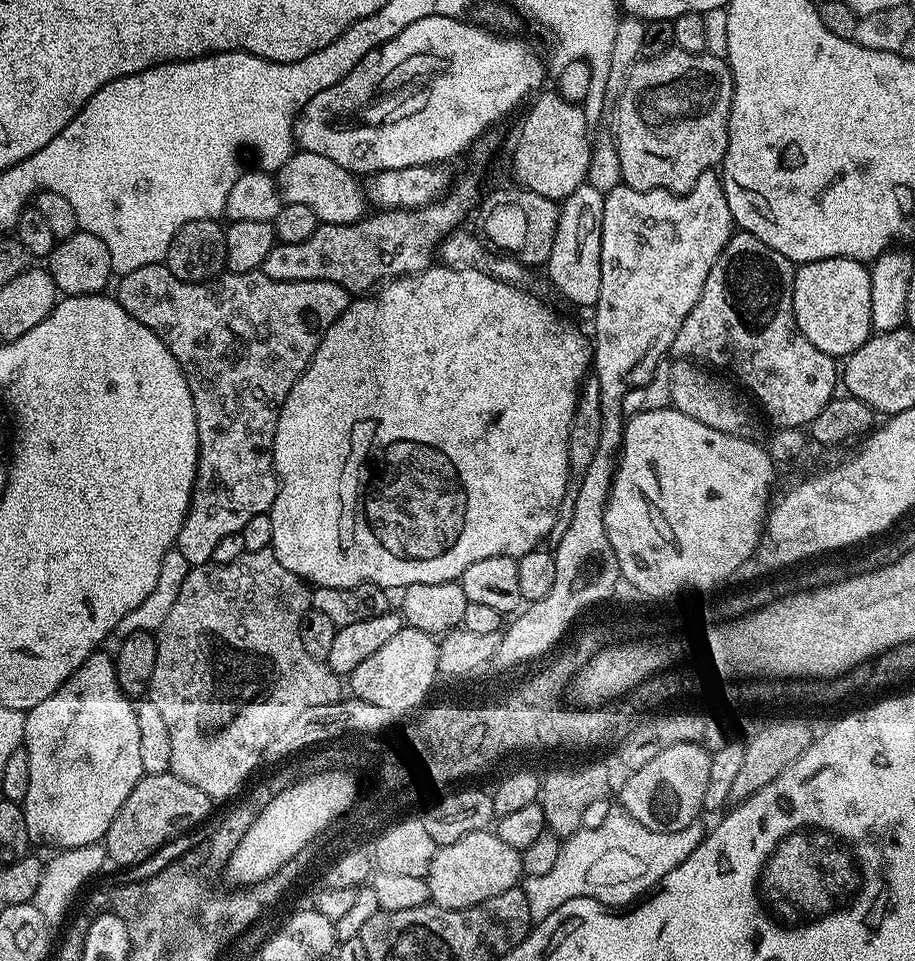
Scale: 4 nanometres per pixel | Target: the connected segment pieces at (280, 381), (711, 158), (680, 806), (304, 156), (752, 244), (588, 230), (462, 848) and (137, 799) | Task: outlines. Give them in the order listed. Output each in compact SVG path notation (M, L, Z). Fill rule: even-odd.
M163 263L142 266L133 272L125 272L119 277L119 280L120 285L117 286L116 292L114 291L115 300L132 315L135 323L154 330L154 334L158 334L158 338L162 338L166 350L170 350L170 354L174 354L178 366L182 366L184 380L190 386L190 394L194 398L194 414L198 422L198 466L196 467L196 481L192 487L192 501L188 507L186 518L182 522L182 530L178 534L175 547L180 549L182 558L186 558L188 565L207 564L212 559L214 546L218 546L218 538L226 538L226 534L240 532L242 526L246 526L246 522L250 522L250 518L258 518L258 514L271 513L278 487L276 467L272 464L272 447L280 411L294 382L298 382L300 375L308 369L308 363L318 350L326 330L330 330L332 323L347 310L350 293L342 286L325 280L278 282L274 278L266 278L266 274L259 270L228 272L217 276L215 280L207 280L205 284L191 284L174 278L174 274L170 274L170 270Z
M669 50L663 56L653 56L651 58L637 59L636 63L628 69L628 74L624 78L623 84L618 89L620 97L616 100L616 113L611 113L610 124L616 131L614 143L618 154L618 166L620 167L620 178L623 183L634 190L666 190L676 196L683 196L685 192L698 182L698 178L704 172L713 171L723 161L728 145L728 119L730 118L730 106L732 105L732 72L728 68L728 61L723 55L711 56L711 51L702 52L681 52L679 50Z
M693 742L670 746L663 754L646 762L642 770L631 773L628 781L620 788L623 811L650 830L673 832L690 826L702 812L706 794L706 778L710 774L712 757L703 743Z
M303 150L297 151L284 163L279 172L275 173L274 179L283 203L299 202L301 206L310 206L310 210L314 210L314 214L319 218L321 224L352 224L365 215L364 189L357 173L338 166L338 162L330 162L330 158L322 158L322 154L310 154Z
M739 230L733 231L731 238L726 242L726 246L722 250L722 254L718 254L718 262L714 262L714 266L710 266L710 274L706 274L706 286L702 286L702 294L698 298L698 302L694 302L694 310L690 310L690 314L686 314L686 322L682 322L682 330L678 330L671 350L673 357L683 358L688 362L709 360L713 364L713 366L711 365L713 369L729 368L752 391L753 398L764 407L765 414L776 423L775 427L777 429L803 429L805 426L811 425L812 420L818 418L818 414L822 414L822 406L830 403L838 392L838 389L836 389L836 384L838 388L837 361L833 357L826 355L822 350L818 350L818 346L814 346L814 342L807 340L796 321L794 302L792 301L796 270L797 265L793 264L791 260L787 260L782 254L778 254L778 250L770 250L770 246L766 246L766 242L754 238L754 234Z
M587 182L580 184L574 194L560 204L558 234L546 265L552 284L572 304L595 309L598 290L602 290L602 206L604 193Z
M492 830L471 832L452 844L437 847L426 877L431 903L440 908L469 908L517 887L522 880L520 858L521 853L514 846L506 846Z
M171 771L153 776L143 775L134 790L130 790L126 802L122 802L122 810L114 814L110 830L106 830L102 843L107 859L116 864L140 864L150 859L163 844L198 827L211 814L212 808L214 801L202 794L198 786L182 782L182 778L173 776Z

